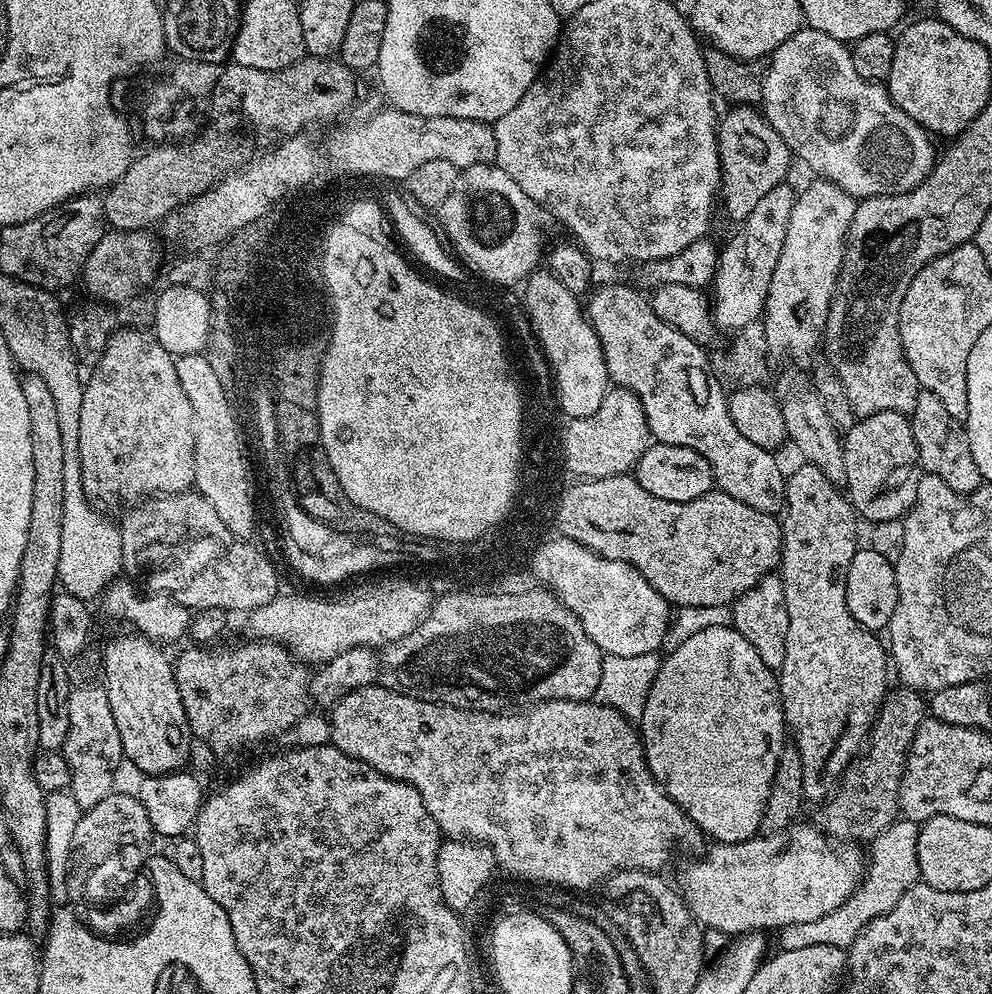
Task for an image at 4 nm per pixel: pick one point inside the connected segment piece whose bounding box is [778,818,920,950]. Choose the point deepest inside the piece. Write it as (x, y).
(892, 867)

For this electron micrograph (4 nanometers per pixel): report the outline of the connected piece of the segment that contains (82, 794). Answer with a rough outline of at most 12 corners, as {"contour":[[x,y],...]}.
{"contour":[[99,683],[70,694],[62,753],[81,810],[112,791],[122,738]]}

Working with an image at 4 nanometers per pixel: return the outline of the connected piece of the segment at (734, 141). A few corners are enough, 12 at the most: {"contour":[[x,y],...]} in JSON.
{"contour":[[756,106],[719,117],[719,199],[742,222],[794,153]]}

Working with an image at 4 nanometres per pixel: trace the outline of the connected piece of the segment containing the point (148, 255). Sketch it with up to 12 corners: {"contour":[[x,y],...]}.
{"contour":[[148,230],[105,231],[82,273],[93,301],[141,295],[160,268]]}

